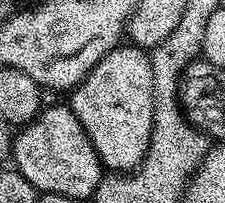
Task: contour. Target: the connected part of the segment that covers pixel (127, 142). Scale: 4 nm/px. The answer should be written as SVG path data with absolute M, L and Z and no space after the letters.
M119 45L111 53L107 53L99 61L99 65L95 65L95 69L91 69L88 75L78 87L74 87L71 92L71 106L75 117L79 117L79 121L83 125L83 129L87 133L87 137L91 137L91 145L95 145L95 153L101 158L101 166L109 173L128 173L136 171L141 166L141 162L145 159L145 154L149 148L151 141L151 133L153 132L153 74L151 73L152 58L142 48L132 45Z

